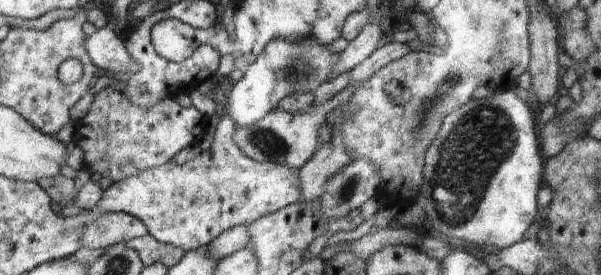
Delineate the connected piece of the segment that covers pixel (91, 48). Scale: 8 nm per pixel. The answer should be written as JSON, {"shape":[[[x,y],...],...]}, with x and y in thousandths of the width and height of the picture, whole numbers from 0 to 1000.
{"shape":[[[186,73],[178,98],[158,109],[141,142],[141,178],[148,211],[161,244],[163,262],[190,258],[195,265],[220,262],[230,229],[210,182],[198,127],[188,113],[191,80]]]}

